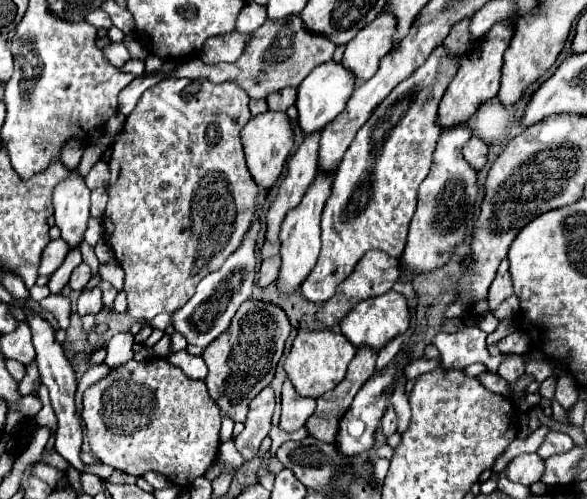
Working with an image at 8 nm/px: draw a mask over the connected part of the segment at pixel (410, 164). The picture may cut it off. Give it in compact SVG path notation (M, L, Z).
M443 45L435 47L423 67L417 67L409 79L403 79L373 111L363 129L359 129L333 177L331 195L323 209L319 261L301 285L307 301L323 305L331 299L337 285L345 281L369 249L381 249L391 257L401 257L409 221L417 205L417 191L429 173L441 135L435 125L437 105L463 57L465 53L459 59L451 59L451 55L443 55Z

